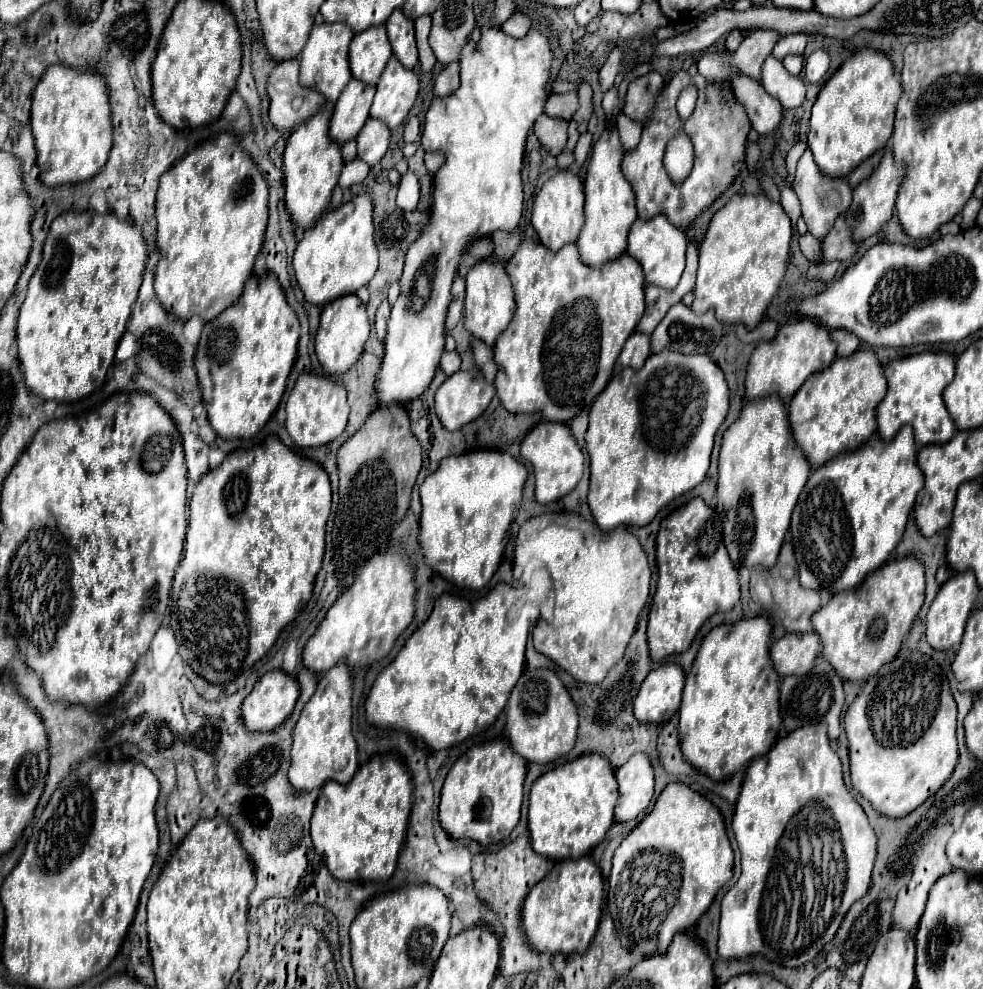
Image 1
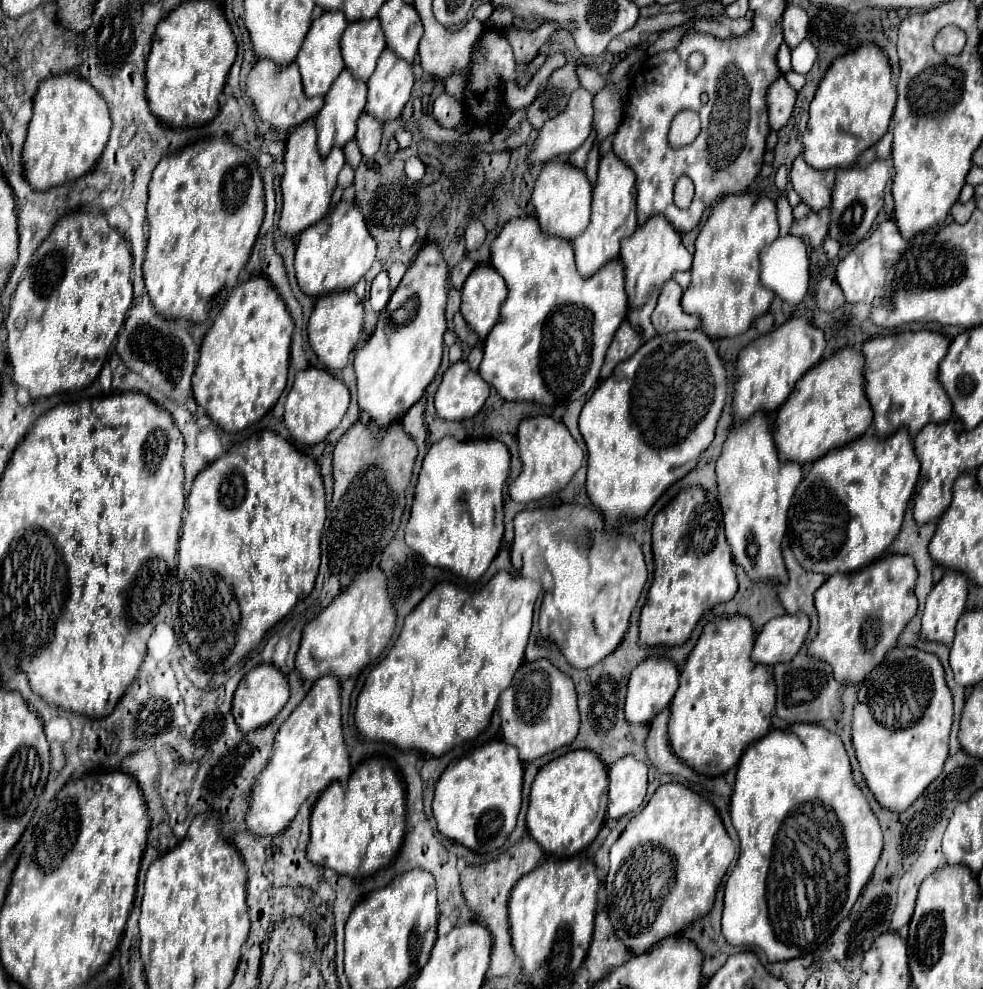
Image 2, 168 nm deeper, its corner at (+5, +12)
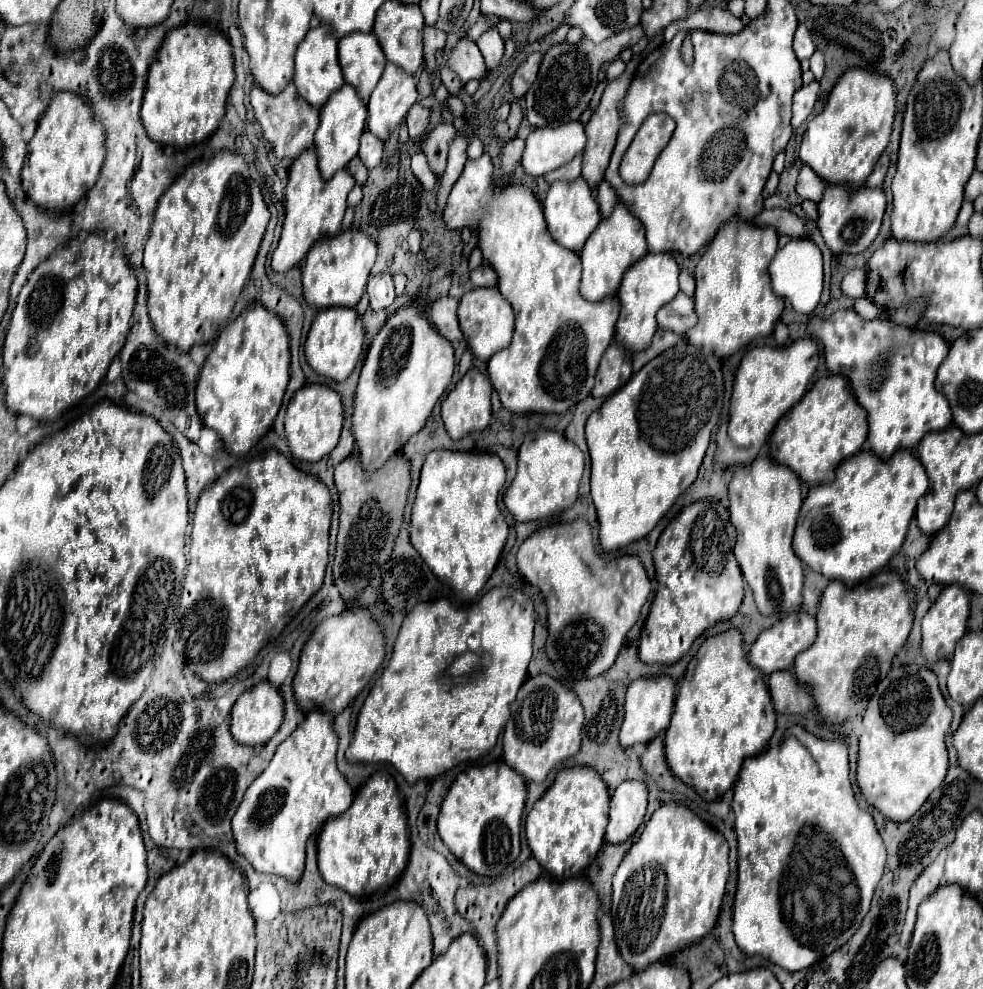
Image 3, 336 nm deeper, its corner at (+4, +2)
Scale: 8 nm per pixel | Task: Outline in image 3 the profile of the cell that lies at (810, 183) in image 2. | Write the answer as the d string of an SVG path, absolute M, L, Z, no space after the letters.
M804 165L800 169L800 175L798 175L796 193L802 199L810 199L814 203L820 203L822 201L822 195L824 195L824 189L826 189L826 183L808 165Z

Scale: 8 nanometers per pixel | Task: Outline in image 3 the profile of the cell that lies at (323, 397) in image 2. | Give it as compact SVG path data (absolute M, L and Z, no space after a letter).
M304 385L294 393L294 397L288 403L286 409L286 439L290 445L290 451L300 461L320 461L326 457L338 443L340 431L344 425L344 407L342 399L336 391L324 387L324 385Z

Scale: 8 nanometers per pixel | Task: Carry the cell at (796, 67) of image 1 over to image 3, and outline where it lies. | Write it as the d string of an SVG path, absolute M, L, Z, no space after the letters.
M816 51L816 53L810 57L810 71L814 73L816 79L822 77L822 73L824 73L824 55L822 55L820 51Z

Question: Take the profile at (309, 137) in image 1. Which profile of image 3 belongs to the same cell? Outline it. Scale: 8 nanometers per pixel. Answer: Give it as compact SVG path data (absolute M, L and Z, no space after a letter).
M310 147L302 151L290 165L286 185L286 217L282 225L282 237L272 255L272 269L278 273L286 273L294 265L298 265L316 239L324 235L336 235L340 231L340 223L346 209L346 197L354 187L354 179L346 169L340 169L334 179L324 181L318 173L316 161L316 151Z

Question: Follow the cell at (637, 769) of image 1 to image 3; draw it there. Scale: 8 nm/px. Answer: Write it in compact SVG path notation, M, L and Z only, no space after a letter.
M622 781L610 799L610 821L606 827L608 843L626 841L642 823L648 803L648 785L644 781Z

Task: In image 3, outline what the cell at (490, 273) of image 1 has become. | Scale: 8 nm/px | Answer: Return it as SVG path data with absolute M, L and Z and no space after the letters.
M496 287L472 289L472 291L464 293L462 299L460 299L460 305L458 305L458 319L460 319L460 327L462 327L462 333L464 333L464 339L468 341L472 353L480 361L488 361L490 355L494 355L494 351L500 351L512 339L512 331L514 331L512 307L500 295L500 291Z

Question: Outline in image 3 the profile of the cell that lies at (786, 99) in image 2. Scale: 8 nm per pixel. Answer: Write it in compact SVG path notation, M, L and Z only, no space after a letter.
M812 81L810 85L806 85L794 93L794 97L792 97L792 121L790 121L790 125L794 129L798 129L808 119L816 99L818 99L818 81Z

